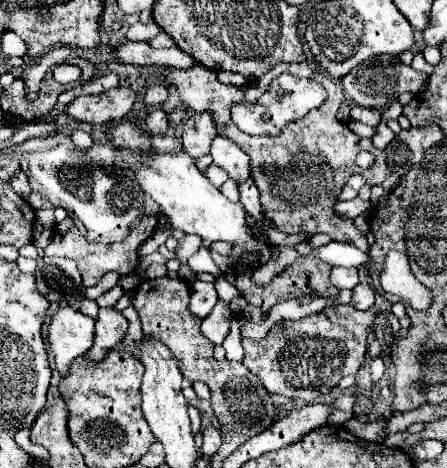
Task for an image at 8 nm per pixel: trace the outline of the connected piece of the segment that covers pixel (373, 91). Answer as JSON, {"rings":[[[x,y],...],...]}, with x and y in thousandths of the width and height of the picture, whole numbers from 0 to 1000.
{"rings":[[[852,115],[843,124],[830,124],[830,128],[817,128],[808,141],[799,141],[794,150],[785,150],[776,162],[763,167],[763,179],[767,179],[767,192],[785,205],[785,214],[799,222],[799,226],[812,226],[812,231],[866,231],[879,214],[888,214],[888,205],[906,192],[924,197],[924,201],[937,201],[955,188],[955,171],[960,162],[946,158],[946,154],[933,154],[924,150],[919,141],[906,141],[893,132],[888,120],[875,120],[875,115]]]}

